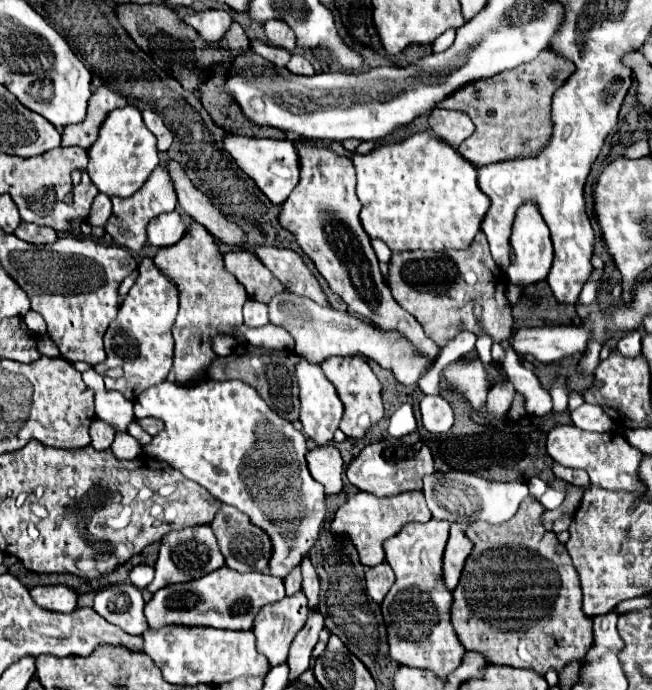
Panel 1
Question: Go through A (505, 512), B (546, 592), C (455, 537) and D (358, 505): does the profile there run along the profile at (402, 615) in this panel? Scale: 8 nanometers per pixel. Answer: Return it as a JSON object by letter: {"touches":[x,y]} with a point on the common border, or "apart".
{"A":{"touches":[441,519]},"B":{"touches":[451,623]},"C":{"touches":[442,560]},"D":{"touches":[398,532]}}

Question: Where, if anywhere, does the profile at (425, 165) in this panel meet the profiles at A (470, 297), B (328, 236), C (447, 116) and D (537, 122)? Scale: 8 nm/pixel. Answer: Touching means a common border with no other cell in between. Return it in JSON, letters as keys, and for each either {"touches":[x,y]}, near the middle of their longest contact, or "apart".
{"A":{"touches":[438,250]},"B":{"touches":[358,199]},"C":{"touches":[443,140]},"D":{"touches":[465,158]}}

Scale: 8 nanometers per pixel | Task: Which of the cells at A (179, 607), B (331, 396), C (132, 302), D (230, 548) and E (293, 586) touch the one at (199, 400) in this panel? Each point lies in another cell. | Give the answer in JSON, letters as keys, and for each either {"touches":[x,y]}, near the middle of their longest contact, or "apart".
{"A":{"touches":[275,576]},"B":{"touches":[302,432]},"C":{"touches":[148,388]},"D":{"touches":[255,526]},"E":{"touches":[290,572]}}

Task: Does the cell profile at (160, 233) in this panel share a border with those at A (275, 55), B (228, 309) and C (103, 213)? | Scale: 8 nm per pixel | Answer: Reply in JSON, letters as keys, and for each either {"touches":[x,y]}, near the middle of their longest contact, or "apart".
{"A":"apart","B":{"touches":[178,240]},"C":"apart"}

